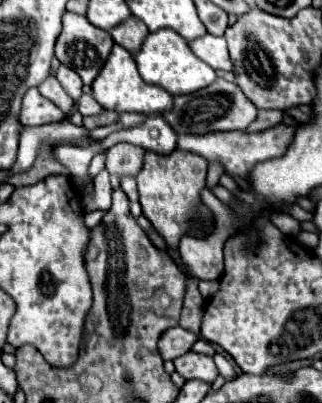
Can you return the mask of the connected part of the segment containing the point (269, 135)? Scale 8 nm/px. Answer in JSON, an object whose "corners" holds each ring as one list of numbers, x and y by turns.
{"corners":[[279,125,273,129,267,129,263,133,241,133,241,131,219,131,219,133,209,133,209,135,179,135,177,147,185,151,193,151,203,155,209,163,221,161,225,165,225,173,231,177,247,177,247,173,253,169,255,163,267,161,271,157,281,157,291,143,295,127,289,125]]}

